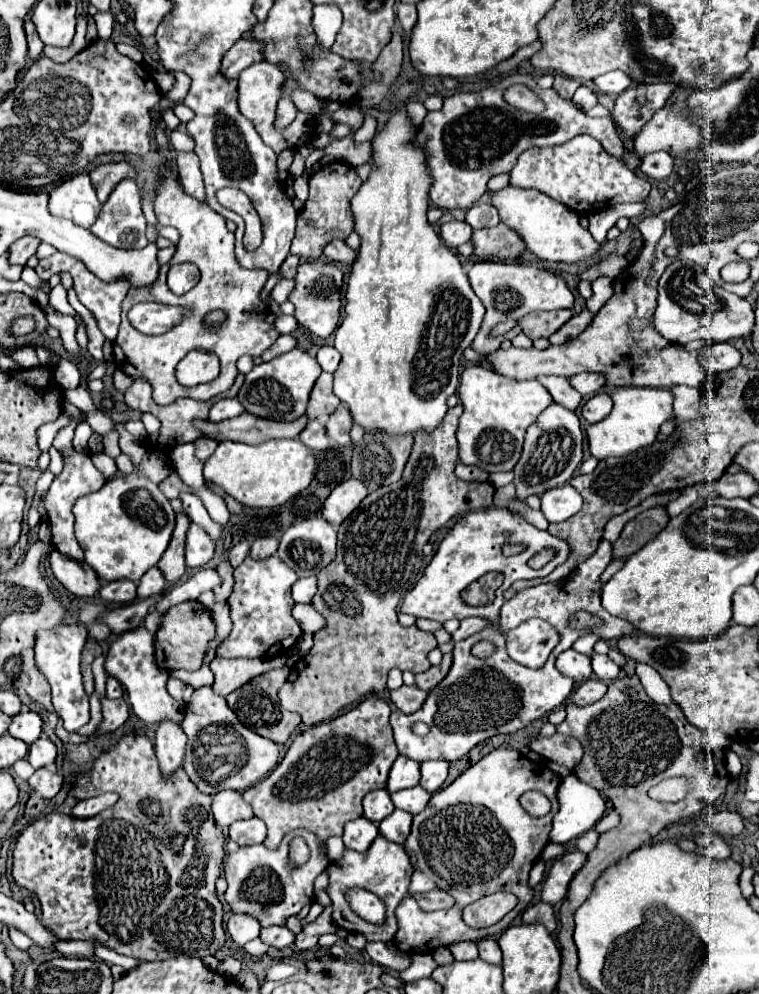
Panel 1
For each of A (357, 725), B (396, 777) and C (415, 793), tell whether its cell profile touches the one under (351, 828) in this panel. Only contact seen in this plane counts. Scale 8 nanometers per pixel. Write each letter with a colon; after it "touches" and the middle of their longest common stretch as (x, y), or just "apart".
A: touches (347, 822)
B: apart
C: apart

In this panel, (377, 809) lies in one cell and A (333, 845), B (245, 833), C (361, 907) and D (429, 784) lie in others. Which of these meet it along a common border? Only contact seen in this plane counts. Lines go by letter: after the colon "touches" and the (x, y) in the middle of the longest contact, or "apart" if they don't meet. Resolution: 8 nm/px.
A: apart
B: apart
C: apart
D: apart

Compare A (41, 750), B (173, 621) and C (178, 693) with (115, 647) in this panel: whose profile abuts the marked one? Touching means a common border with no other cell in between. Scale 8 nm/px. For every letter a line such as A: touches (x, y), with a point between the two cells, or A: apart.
A: apart
B: touches (155, 658)
C: touches (170, 694)

